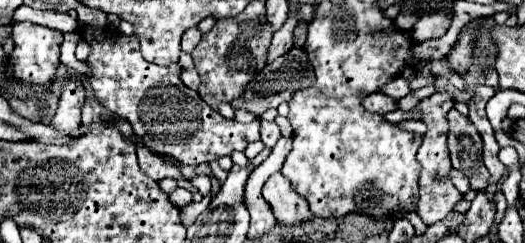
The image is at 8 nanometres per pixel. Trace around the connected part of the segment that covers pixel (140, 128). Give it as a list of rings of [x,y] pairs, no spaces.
[[[83,25],[81,37],[91,45],[91,55],[85,63],[89,67],[87,79],[95,91],[95,99],[111,113],[127,119],[137,139],[151,151],[173,157],[181,165],[201,165],[231,155],[233,151],[245,151],[249,143],[259,139],[259,121],[239,123],[225,119],[219,111],[205,105],[197,91],[185,87],[179,77],[179,63],[159,67],[145,61],[137,35]]]

